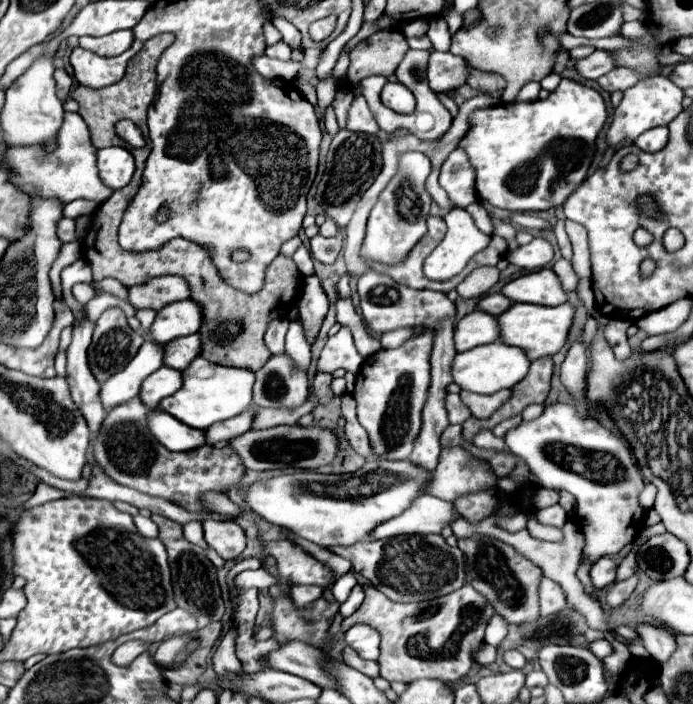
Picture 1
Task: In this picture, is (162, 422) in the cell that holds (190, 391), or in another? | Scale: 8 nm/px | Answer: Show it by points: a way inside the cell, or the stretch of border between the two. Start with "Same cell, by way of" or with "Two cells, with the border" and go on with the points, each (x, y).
Two cells, with the border (159, 408), (178, 419), (178, 421), (185, 423), (188, 427), (203, 430)

